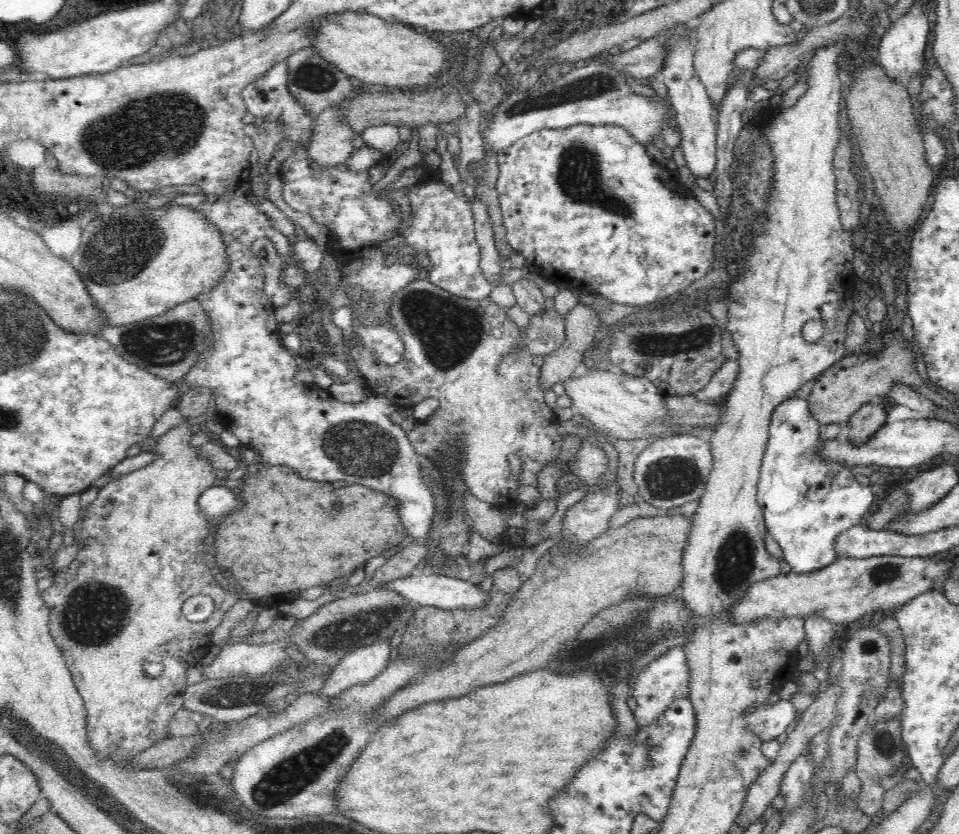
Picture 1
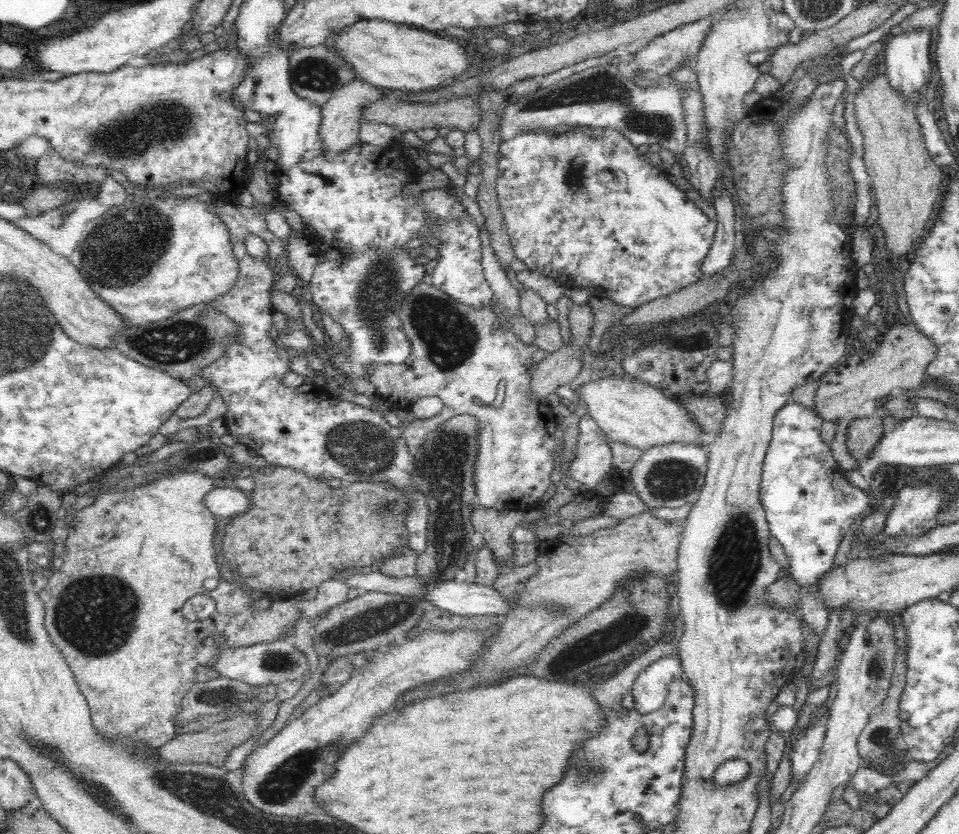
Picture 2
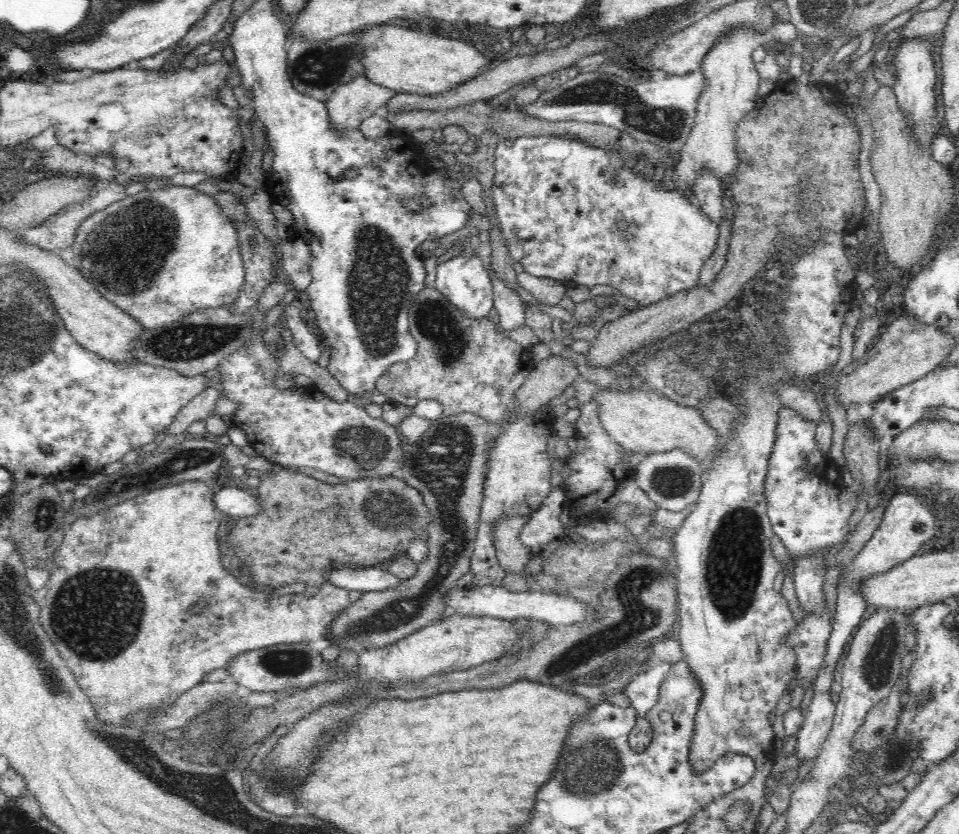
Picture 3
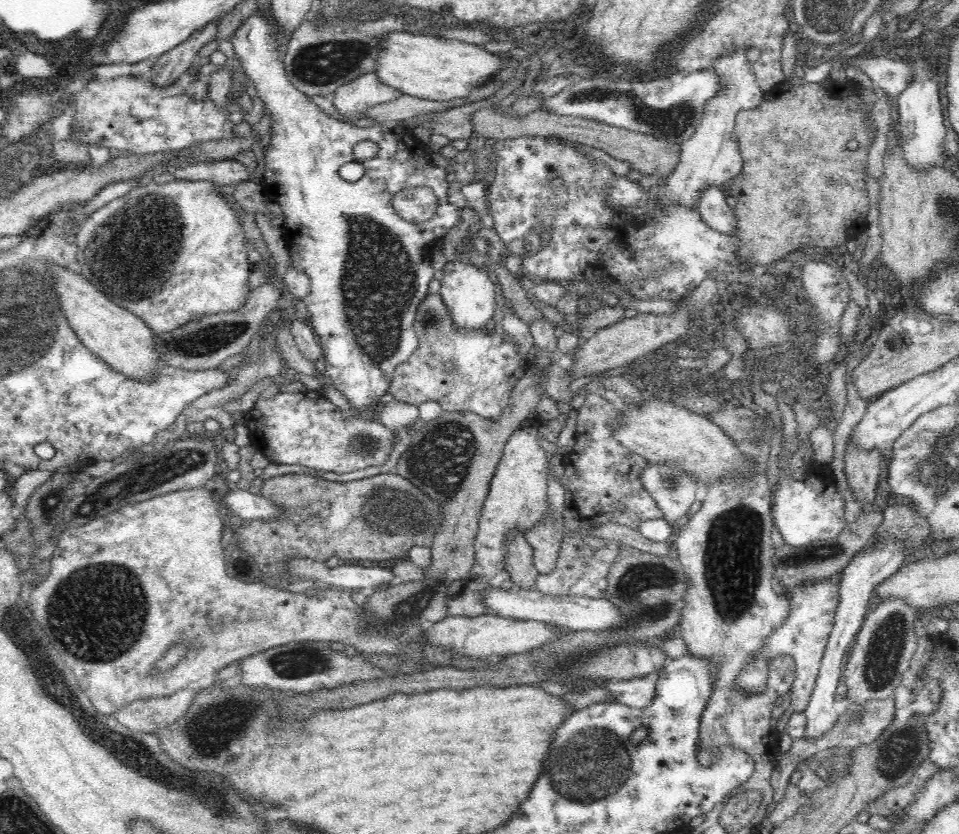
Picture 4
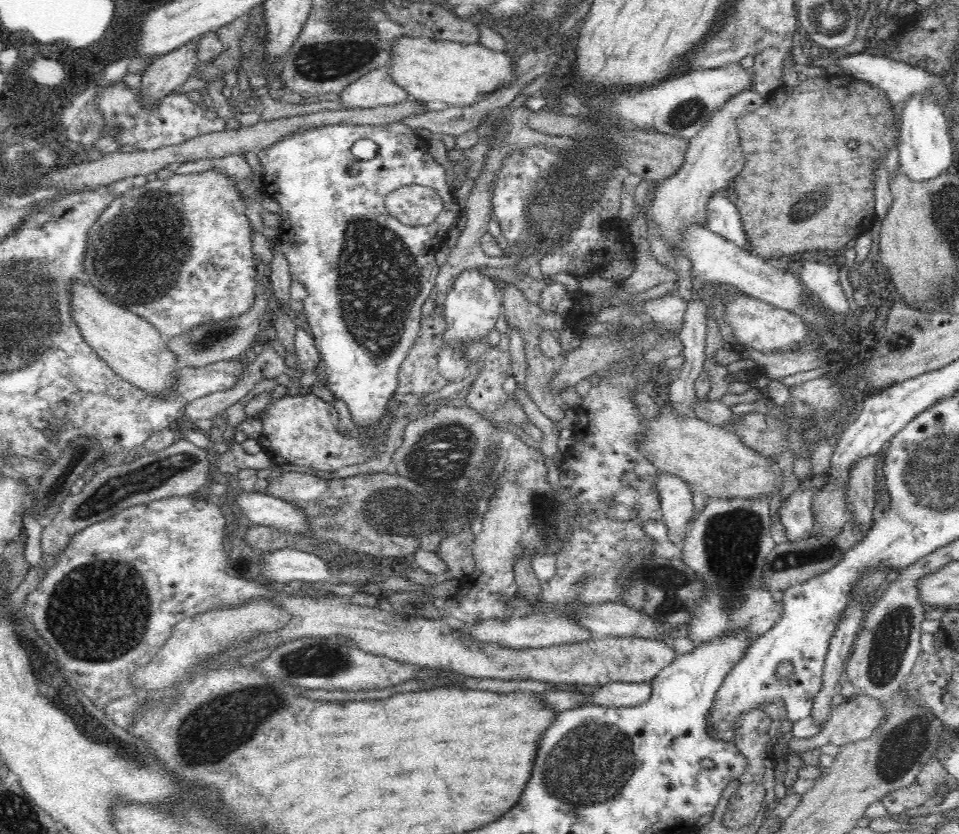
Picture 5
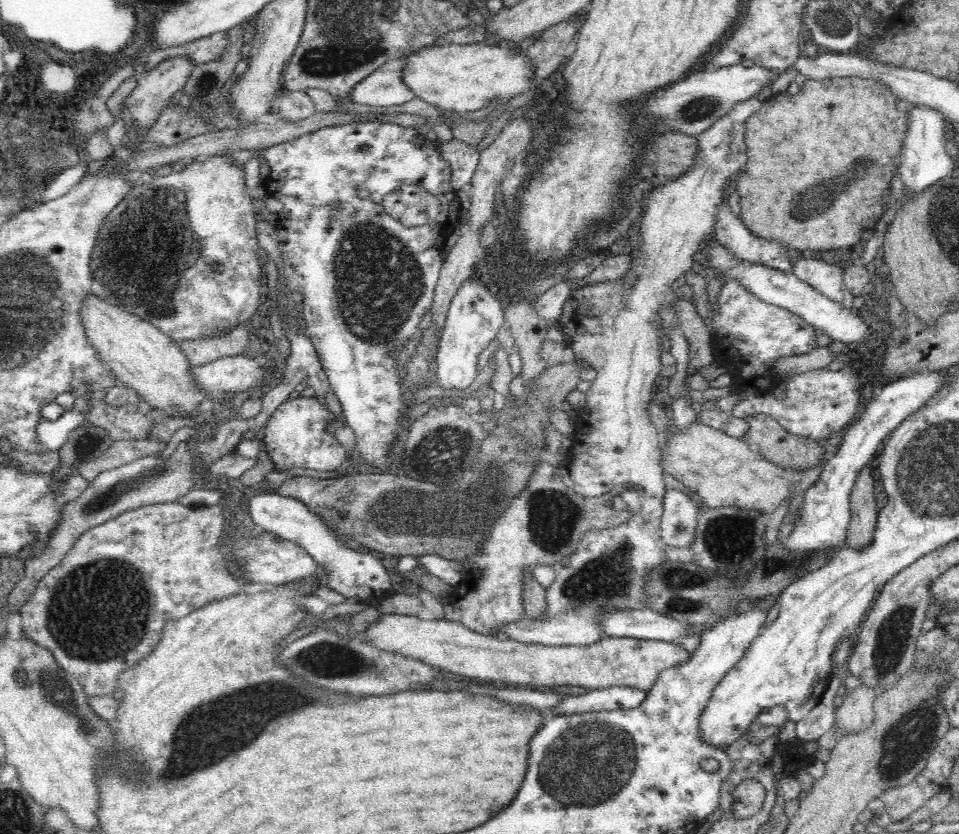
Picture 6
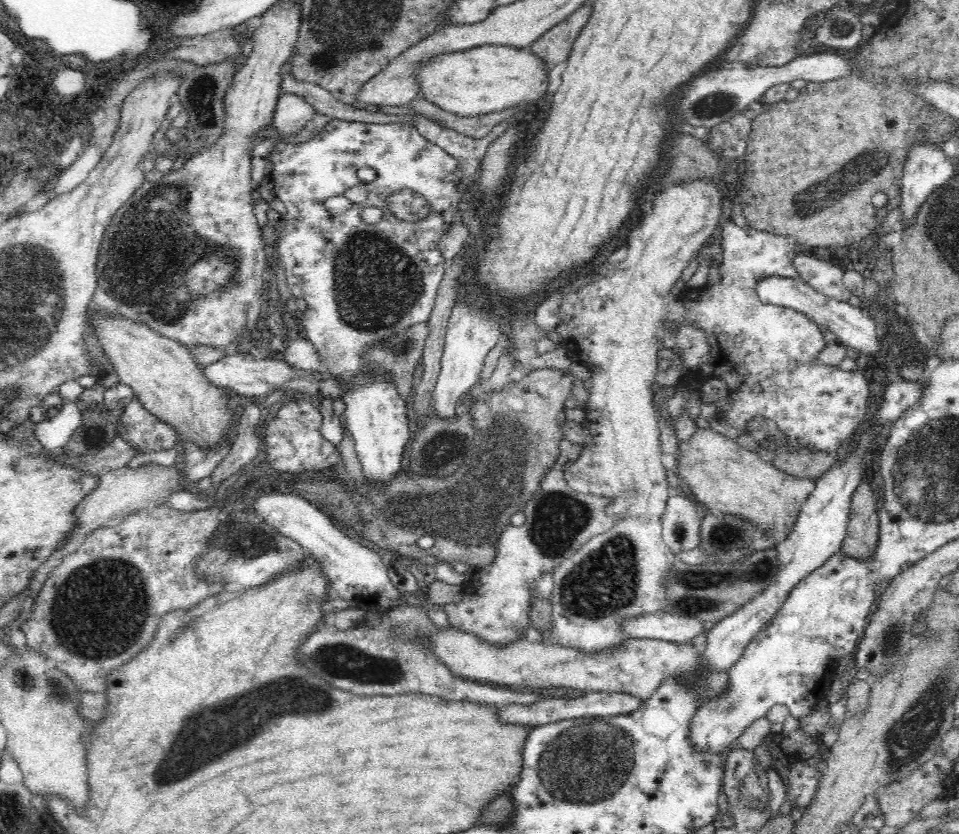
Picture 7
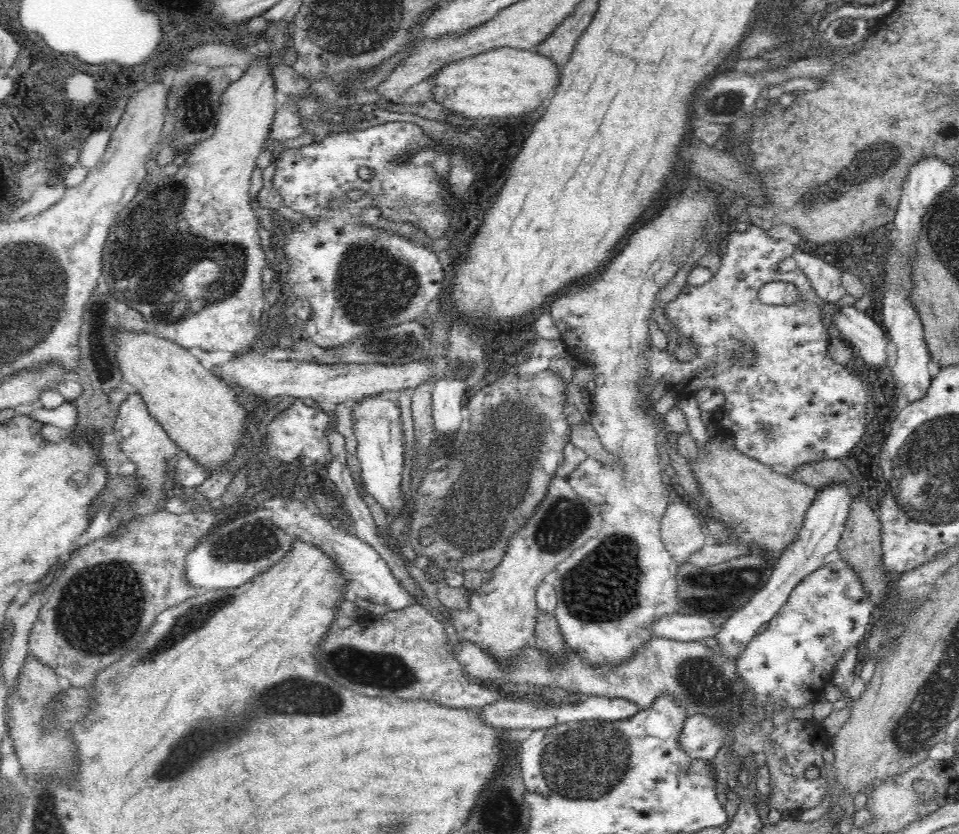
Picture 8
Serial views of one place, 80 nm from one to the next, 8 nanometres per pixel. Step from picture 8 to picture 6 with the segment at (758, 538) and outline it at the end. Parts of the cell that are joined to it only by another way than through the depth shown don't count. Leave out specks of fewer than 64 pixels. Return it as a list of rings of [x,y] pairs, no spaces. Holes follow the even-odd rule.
[[[694,422],[688,430],[679,432],[672,427],[667,440],[662,441],[666,459],[661,465],[666,475],[672,475],[685,486],[695,490],[709,509],[736,505],[740,510],[762,511],[771,514],[782,500],[801,499],[804,492],[820,478],[824,463],[818,463],[804,472],[789,470],[764,458],[743,438],[736,438],[706,425]]]

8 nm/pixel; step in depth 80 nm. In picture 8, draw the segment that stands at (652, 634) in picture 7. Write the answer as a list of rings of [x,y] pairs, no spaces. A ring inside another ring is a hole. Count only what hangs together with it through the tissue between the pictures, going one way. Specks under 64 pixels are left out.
[[[680,613],[658,617],[652,624],[649,624],[649,630],[657,638],[682,642],[700,641],[708,637],[716,638],[718,629],[719,625],[709,618]]]

